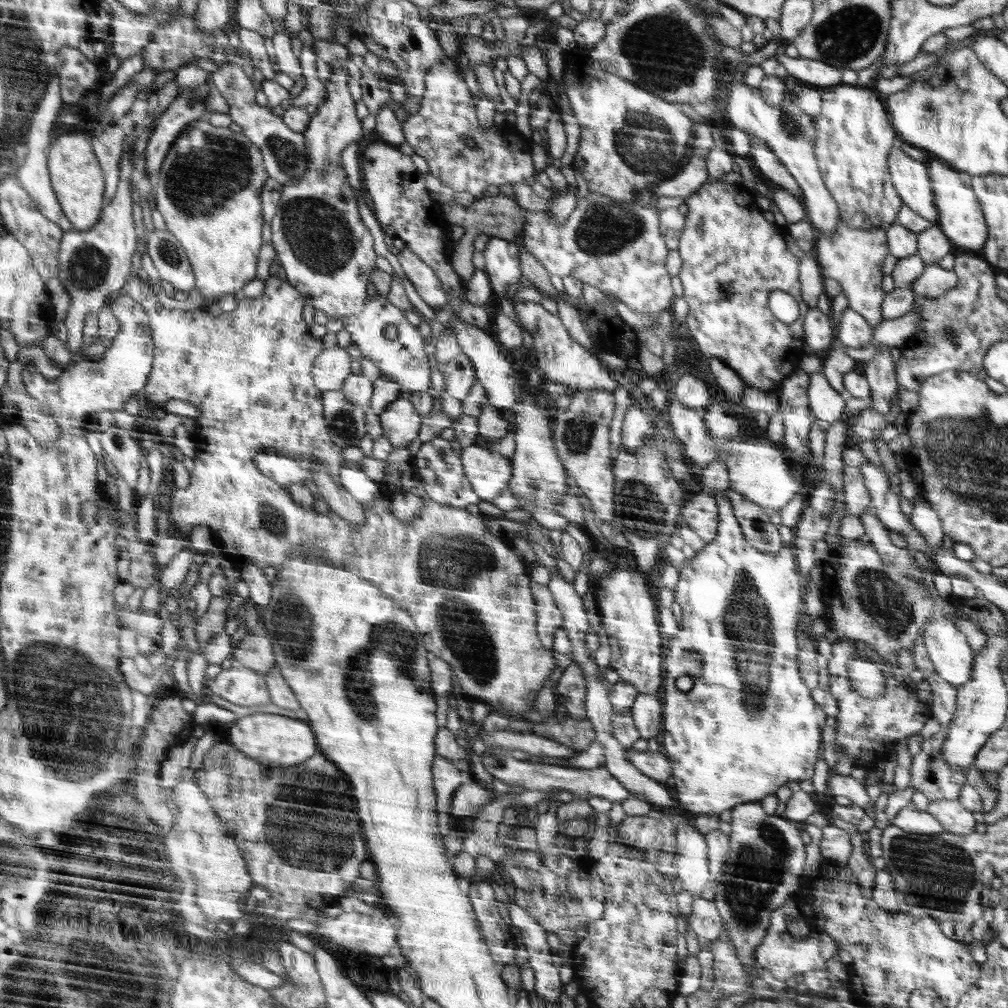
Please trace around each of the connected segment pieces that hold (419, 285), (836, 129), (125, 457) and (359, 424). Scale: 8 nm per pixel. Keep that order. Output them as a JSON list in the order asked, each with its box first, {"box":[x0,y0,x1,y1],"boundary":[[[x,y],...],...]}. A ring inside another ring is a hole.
[{"box":[397,250,447,310],"boundary":[[[403,250],[397,254],[406,278],[412,282],[418,296],[426,302],[432,310],[440,310],[447,303],[447,293],[443,289],[435,270],[428,266],[419,255],[412,251]]]},{"box":[814,84,903,230],"boundary":[[[839,84],[832,88],[822,89],[822,112],[814,119],[816,139],[814,154],[818,160],[821,178],[837,202],[839,216],[848,227],[856,230],[876,230],[890,227],[896,223],[896,216],[902,208],[903,199],[895,189],[894,180],[887,161],[891,155],[896,132],[888,120],[886,108],[880,102],[878,93],[856,85]]]},{"box":[100,426,142,489],"boundary":[[[111,426],[101,429],[100,436],[105,452],[117,467],[117,472],[132,489],[138,487],[142,468],[142,446],[135,434],[127,428]]]},{"box":[322,390,366,450],"boundary":[[[327,390],[322,395],[324,420],[332,432],[332,440],[344,450],[359,446],[360,439],[366,436],[365,410],[346,400],[340,390]]]}]

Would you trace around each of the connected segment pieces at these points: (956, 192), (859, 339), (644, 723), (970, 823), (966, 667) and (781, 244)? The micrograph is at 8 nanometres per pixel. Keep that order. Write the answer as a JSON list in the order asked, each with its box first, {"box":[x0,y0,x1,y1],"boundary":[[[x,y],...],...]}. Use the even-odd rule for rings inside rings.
[{"box":[928,160,988,250],"boundary":[[[932,160],[928,167],[930,167],[932,187],[938,203],[939,222],[937,225],[942,233],[955,243],[956,248],[968,248],[968,250],[982,248],[988,238],[988,228],[984,224],[980,201],[974,196],[972,188],[960,180],[960,176],[958,176],[958,172],[954,172],[954,168],[950,170],[948,165],[940,160]]]},{"box":[836,307,873,348],"boundary":[[[848,307],[842,313],[836,341],[850,348],[866,348],[872,342],[873,334],[873,328],[866,318]]]},{"box":[629,693,663,739],"boundary":[[[639,693],[634,705],[629,708],[642,739],[659,737],[663,726],[663,704],[661,696]]]},{"box":[927,800,975,835],"boundary":[[[957,800],[930,801],[927,811],[938,820],[946,831],[965,835],[975,831],[974,814]]]},{"box":[924,615,976,688],"boundary":[[[941,615],[932,622],[928,622],[928,626],[924,628],[924,646],[926,646],[928,658],[931,660],[936,674],[946,682],[953,684],[954,688],[960,688],[960,685],[971,680],[976,655],[968,645],[966,636],[958,630],[954,622]]]},{"box":[677,181,810,394],"boundary":[[[714,181],[704,183],[700,190],[685,198],[688,214],[677,248],[683,262],[678,278],[690,310],[685,322],[704,358],[707,361],[716,358],[738,373],[746,385],[774,394],[794,374],[805,355],[804,322],[810,308],[801,297],[798,258],[788,250],[778,225],[766,222],[762,209],[754,204],[754,196],[746,190],[744,184]],[[774,290],[787,292],[799,304],[800,314],[793,323],[780,322],[768,308],[768,299]]]}]

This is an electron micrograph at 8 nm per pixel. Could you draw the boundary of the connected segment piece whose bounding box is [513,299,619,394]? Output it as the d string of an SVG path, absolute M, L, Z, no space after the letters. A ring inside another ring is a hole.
M514 301L516 316L520 319L526 332L531 334L534 341L532 355L536 360L536 368L542 374L544 381L551 380L564 385L572 392L584 392L585 390L611 390L614 393L619 384L610 376L607 366L599 356L590 349L578 344L566 330L559 315L550 314L540 303L530 301Z

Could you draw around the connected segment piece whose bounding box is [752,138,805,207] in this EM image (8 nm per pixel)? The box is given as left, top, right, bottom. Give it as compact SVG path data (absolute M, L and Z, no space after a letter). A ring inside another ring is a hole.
M754 138L752 139L752 156L754 156L754 162L758 166L758 170L770 178L772 182L776 182L791 195L796 197L803 203L805 207L805 200L803 198L803 192L799 187L799 183L796 182L794 175L791 174L784 164L776 157L775 152L770 151L770 147L764 143L764 141Z

